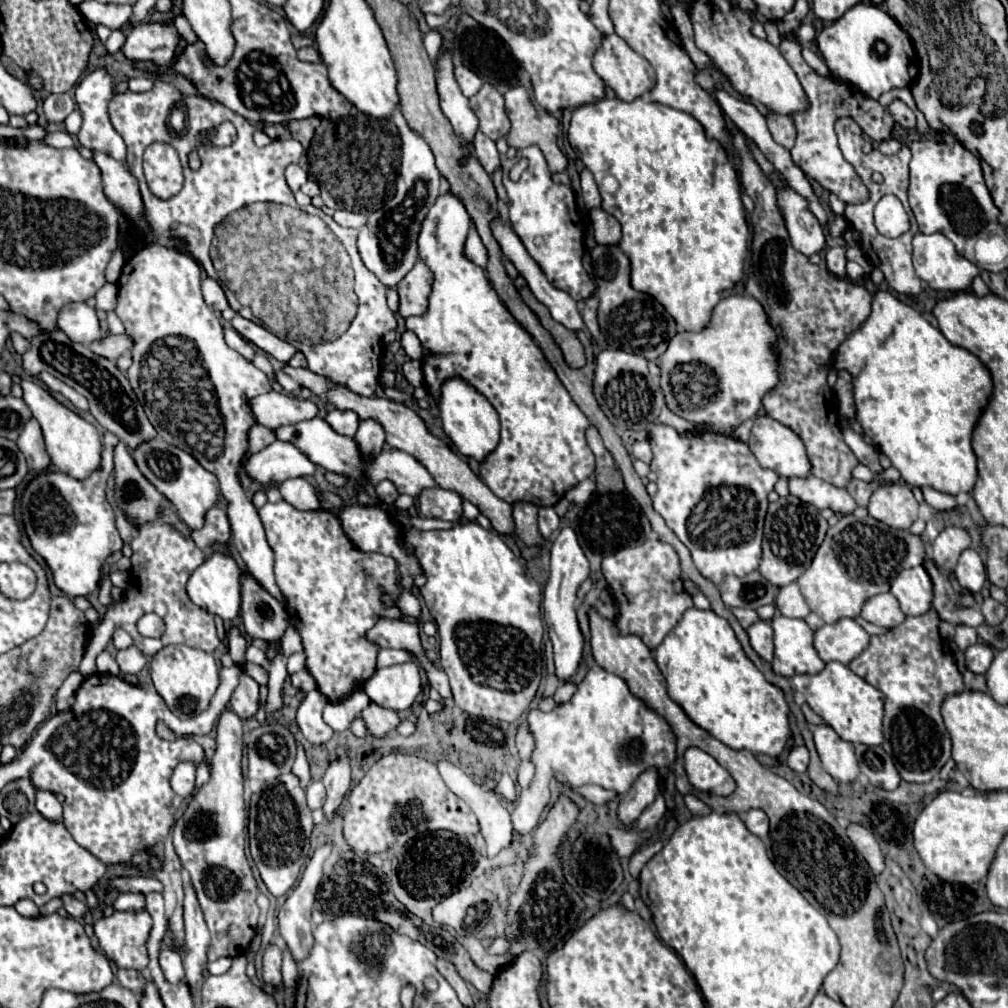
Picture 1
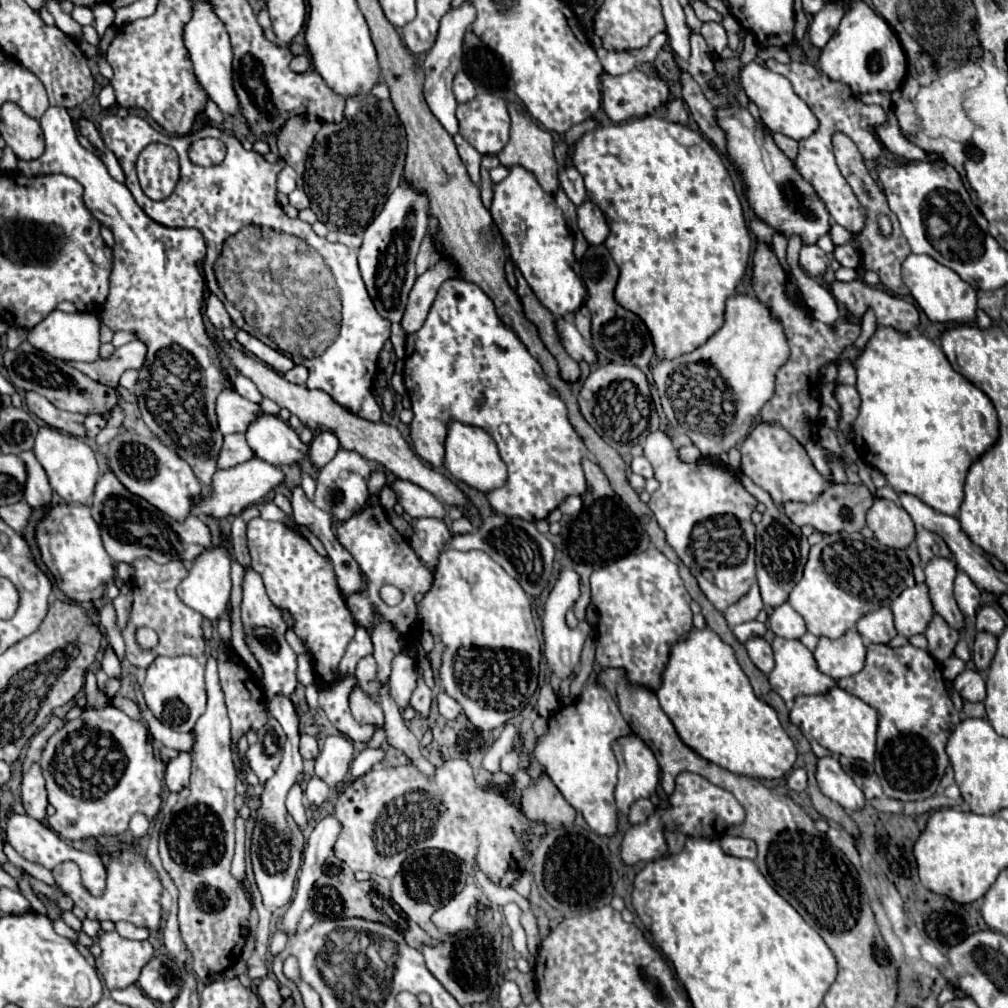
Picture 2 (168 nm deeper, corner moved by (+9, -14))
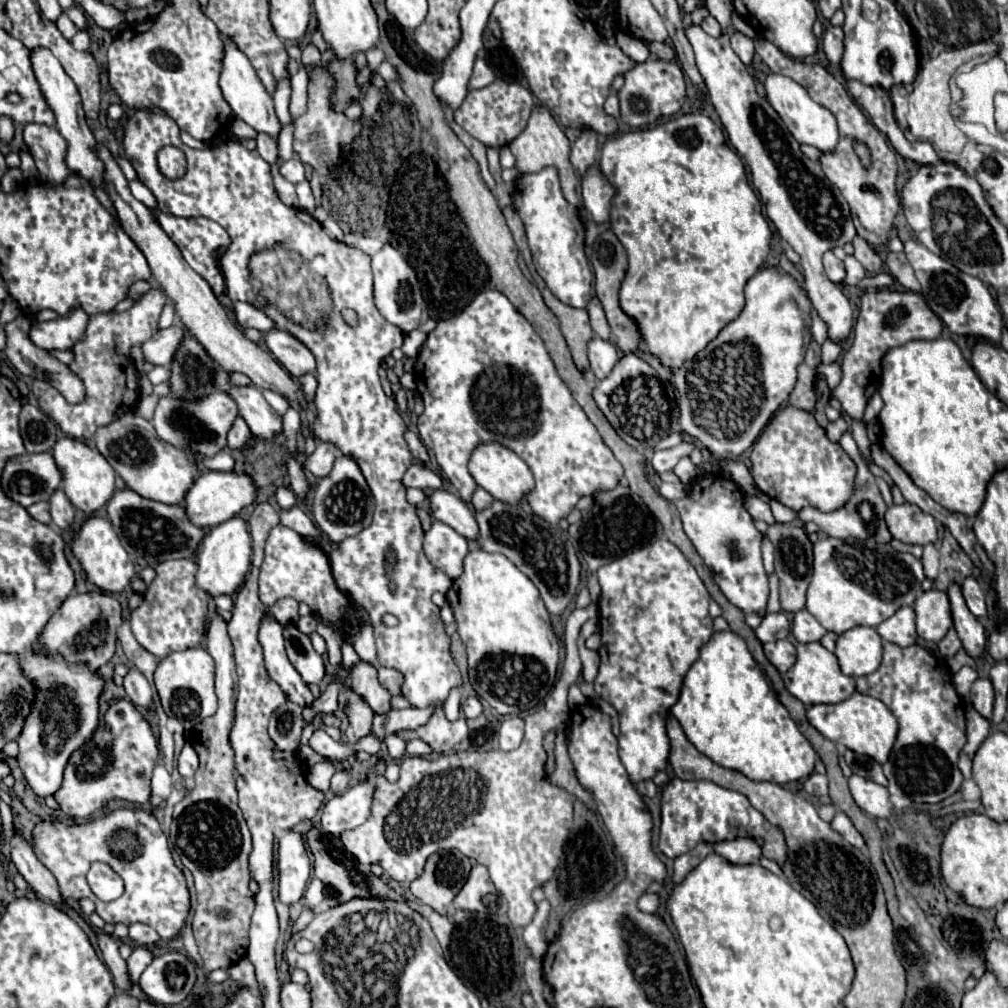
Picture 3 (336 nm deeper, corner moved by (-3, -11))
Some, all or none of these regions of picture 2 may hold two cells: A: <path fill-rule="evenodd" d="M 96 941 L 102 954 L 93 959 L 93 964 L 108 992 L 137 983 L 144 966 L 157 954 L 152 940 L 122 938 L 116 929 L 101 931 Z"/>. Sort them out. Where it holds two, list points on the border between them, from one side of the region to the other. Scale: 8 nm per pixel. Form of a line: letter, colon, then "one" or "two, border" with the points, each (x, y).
A: one

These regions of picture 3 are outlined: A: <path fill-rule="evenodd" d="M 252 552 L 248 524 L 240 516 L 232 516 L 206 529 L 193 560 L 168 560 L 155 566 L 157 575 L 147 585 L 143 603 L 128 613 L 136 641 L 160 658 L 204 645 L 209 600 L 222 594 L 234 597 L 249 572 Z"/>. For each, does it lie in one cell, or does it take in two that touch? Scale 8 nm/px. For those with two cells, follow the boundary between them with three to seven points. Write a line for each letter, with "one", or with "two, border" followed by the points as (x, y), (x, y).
A: two, border (194, 559), (196, 564), (195, 583), (210, 598)

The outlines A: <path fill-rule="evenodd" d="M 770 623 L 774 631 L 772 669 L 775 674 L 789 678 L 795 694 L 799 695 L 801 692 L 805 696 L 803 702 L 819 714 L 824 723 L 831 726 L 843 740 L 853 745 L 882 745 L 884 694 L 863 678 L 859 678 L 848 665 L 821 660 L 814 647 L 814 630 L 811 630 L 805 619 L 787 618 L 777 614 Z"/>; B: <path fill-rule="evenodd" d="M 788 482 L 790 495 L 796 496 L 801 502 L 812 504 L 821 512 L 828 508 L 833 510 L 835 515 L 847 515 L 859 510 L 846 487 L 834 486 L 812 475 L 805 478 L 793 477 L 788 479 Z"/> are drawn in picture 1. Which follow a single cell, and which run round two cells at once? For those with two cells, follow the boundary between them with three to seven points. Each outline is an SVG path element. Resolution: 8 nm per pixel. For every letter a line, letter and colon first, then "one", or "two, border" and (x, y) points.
A: two, border (826, 663), (816, 673), (797, 673), (789, 678)
B: one

